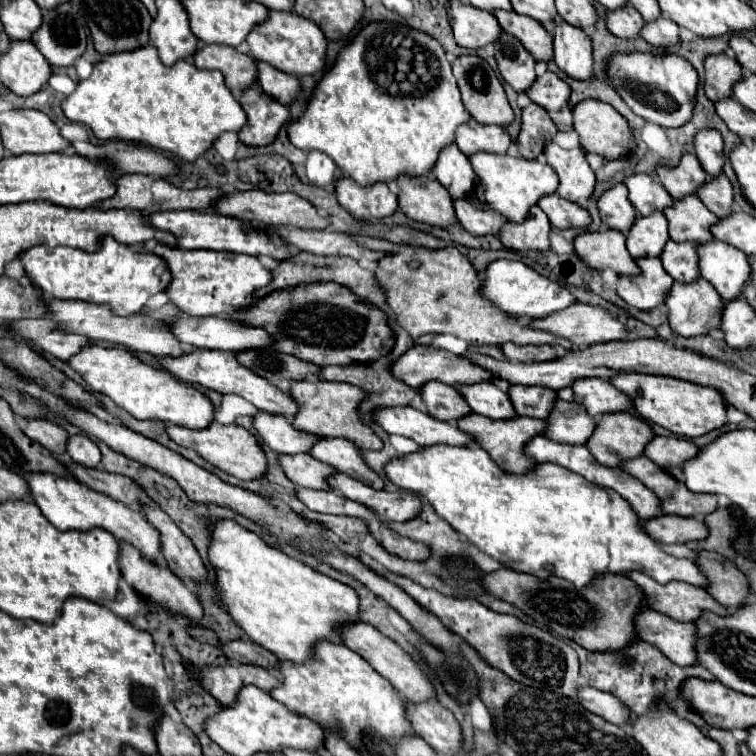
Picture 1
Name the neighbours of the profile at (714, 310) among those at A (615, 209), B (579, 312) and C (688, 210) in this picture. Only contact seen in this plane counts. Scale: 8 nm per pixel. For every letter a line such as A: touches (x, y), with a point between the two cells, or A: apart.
A: apart
B: apart
C: apart

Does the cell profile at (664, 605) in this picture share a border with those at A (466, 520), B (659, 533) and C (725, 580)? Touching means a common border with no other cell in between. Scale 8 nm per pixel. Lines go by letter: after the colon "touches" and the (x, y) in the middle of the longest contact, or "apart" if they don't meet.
A: touches (662, 582)
B: apart
C: touches (715, 599)

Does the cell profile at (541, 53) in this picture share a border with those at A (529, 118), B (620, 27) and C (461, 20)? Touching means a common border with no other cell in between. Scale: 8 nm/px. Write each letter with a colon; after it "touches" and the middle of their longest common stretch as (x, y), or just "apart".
A: apart
B: apart
C: touches (497, 21)

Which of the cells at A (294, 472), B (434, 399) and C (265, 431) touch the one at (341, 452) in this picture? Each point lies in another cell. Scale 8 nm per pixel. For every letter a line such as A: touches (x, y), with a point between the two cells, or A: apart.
A: touches (322, 462)
B: apart
C: touches (311, 443)

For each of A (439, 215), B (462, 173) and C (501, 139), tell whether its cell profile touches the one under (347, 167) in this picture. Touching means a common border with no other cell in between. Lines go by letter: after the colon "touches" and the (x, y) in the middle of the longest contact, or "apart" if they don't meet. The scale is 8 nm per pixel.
A: touches (412, 177)
B: touches (439, 155)
C: touches (457, 129)

